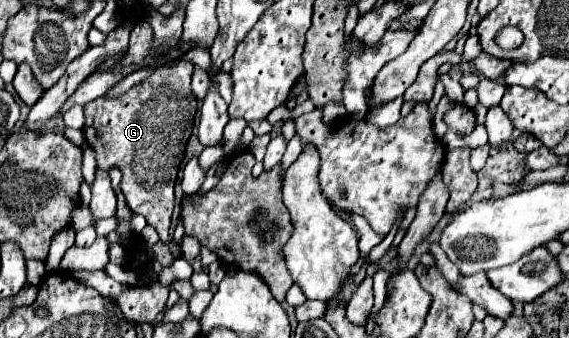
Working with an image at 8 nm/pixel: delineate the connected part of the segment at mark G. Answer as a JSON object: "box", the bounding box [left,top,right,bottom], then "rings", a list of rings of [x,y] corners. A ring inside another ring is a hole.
{"box":[84,62,198,244],"rings":[[[176,62],[172,68],[160,66],[148,80],[136,84],[124,96],[114,100],[98,98],[84,106],[84,136],[96,152],[98,168],[118,166],[122,170],[120,190],[128,208],[142,214],[166,244],[170,242],[168,228],[174,210],[176,172],[198,108],[196,96],[190,90],[192,68],[192,62]]]}

